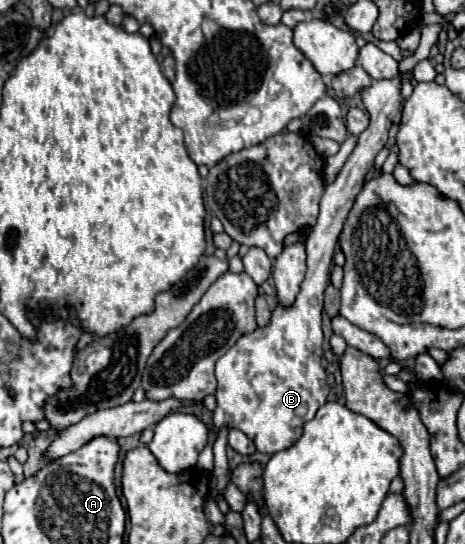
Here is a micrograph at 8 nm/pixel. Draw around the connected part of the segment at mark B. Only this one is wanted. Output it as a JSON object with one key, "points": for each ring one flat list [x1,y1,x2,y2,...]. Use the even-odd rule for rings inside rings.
{"points":[[398,72,394,78,372,80,370,88,362,88,358,94,370,114,370,126,356,140,356,146,346,160,344,168,336,176,332,184,326,186,326,192,320,200,320,214,312,232,306,238,308,252,308,272,304,282,300,284,300,292,292,306,276,304,272,310,272,320,268,326,256,328,254,332,242,336,218,362,216,362,216,378,218,390,216,400,218,406,212,418,213,428,208,443,200,452,197,466,208,472,214,468,212,445,216,439,218,428,238,428,256,444,258,452,274,454,290,448,300,436,306,420,314,418,314,412,326,402,330,386,326,384,324,370,324,350,322,350,322,298,324,288,330,278,330,266,334,248,338,244,338,234,342,232,342,224,350,212,350,204,354,204,354,196,360,192,364,184,364,176,368,168,374,164,376,154,388,142,388,130,392,126,394,116,400,114,402,108,402,82,410,80,412,72]]}

